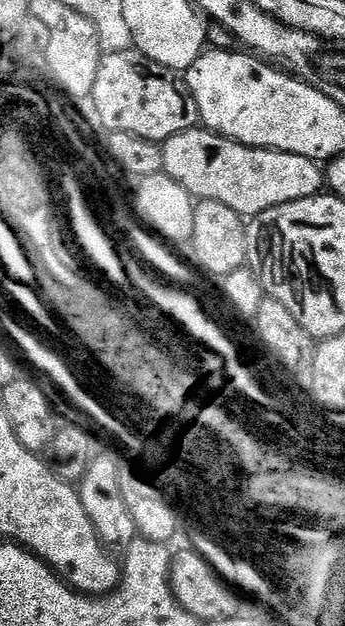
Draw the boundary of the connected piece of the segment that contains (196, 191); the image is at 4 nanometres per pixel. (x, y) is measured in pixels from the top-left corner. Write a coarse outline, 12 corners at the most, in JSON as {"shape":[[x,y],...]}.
{"shape":[[208,129],[165,140],[164,174],[252,217],[320,195],[318,160]]}

